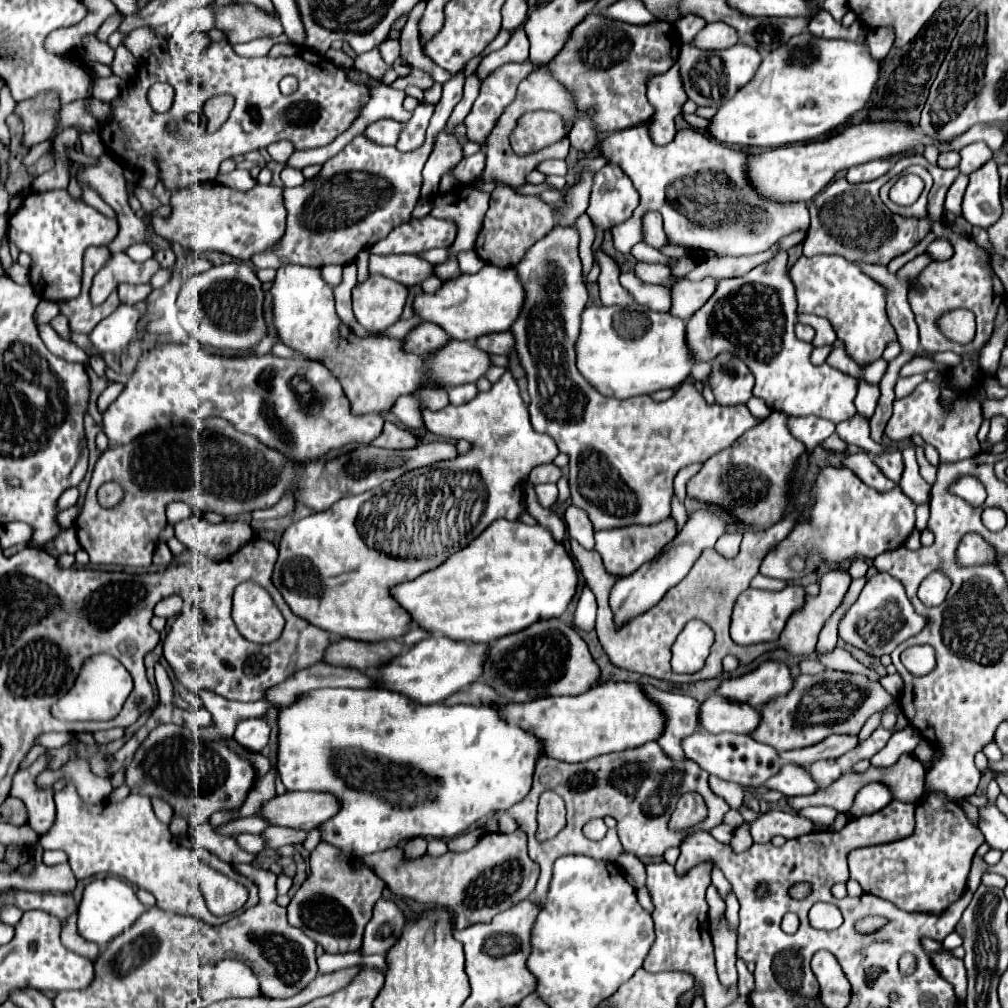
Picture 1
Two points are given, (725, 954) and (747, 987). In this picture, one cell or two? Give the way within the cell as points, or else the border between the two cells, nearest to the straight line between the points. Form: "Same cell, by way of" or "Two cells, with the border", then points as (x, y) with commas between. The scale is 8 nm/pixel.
Two cells, with the border (737, 987), (738, 973), (736, 968), (736, 962), (738, 960)

